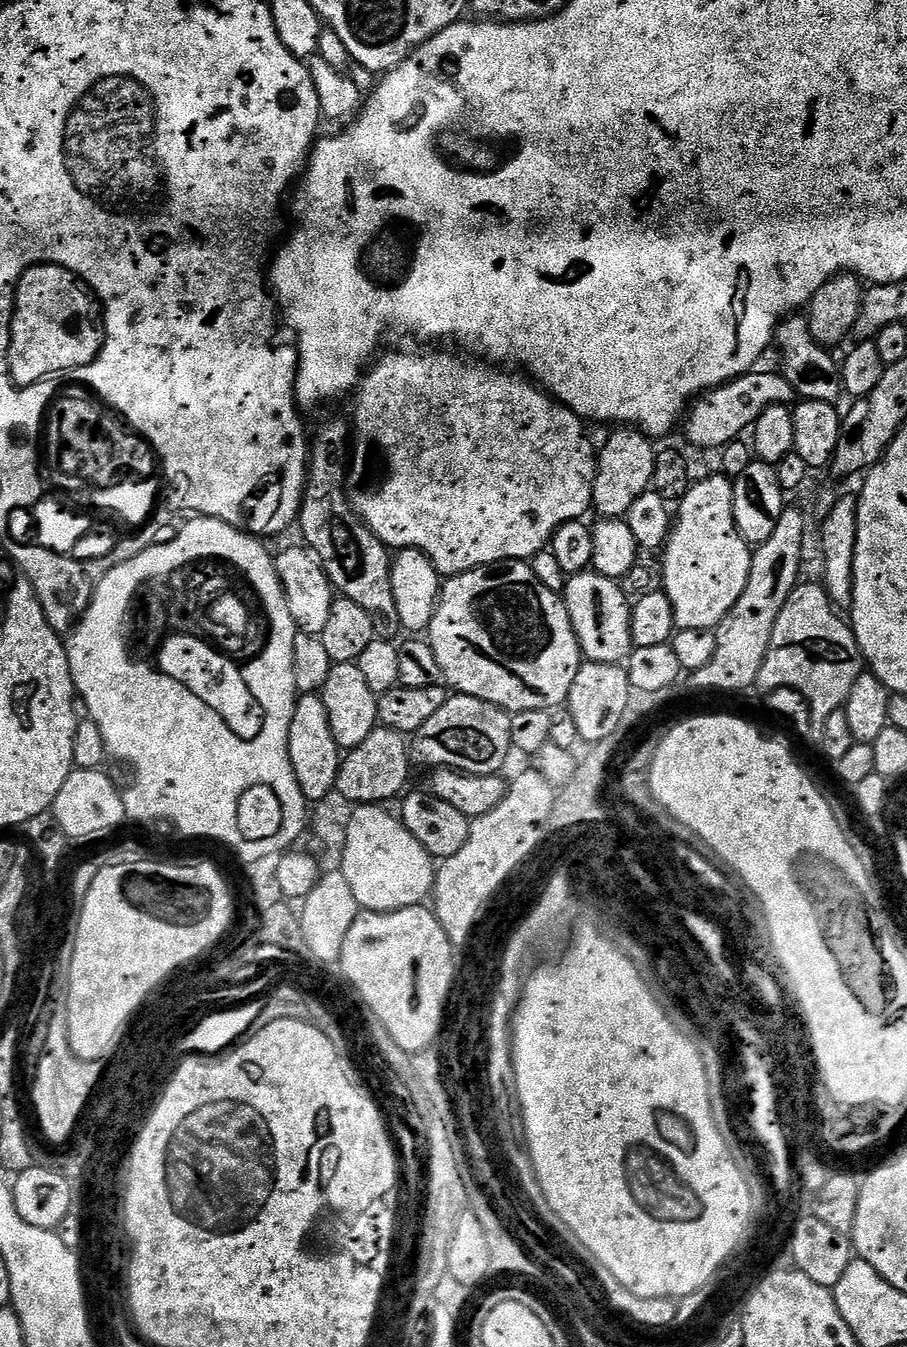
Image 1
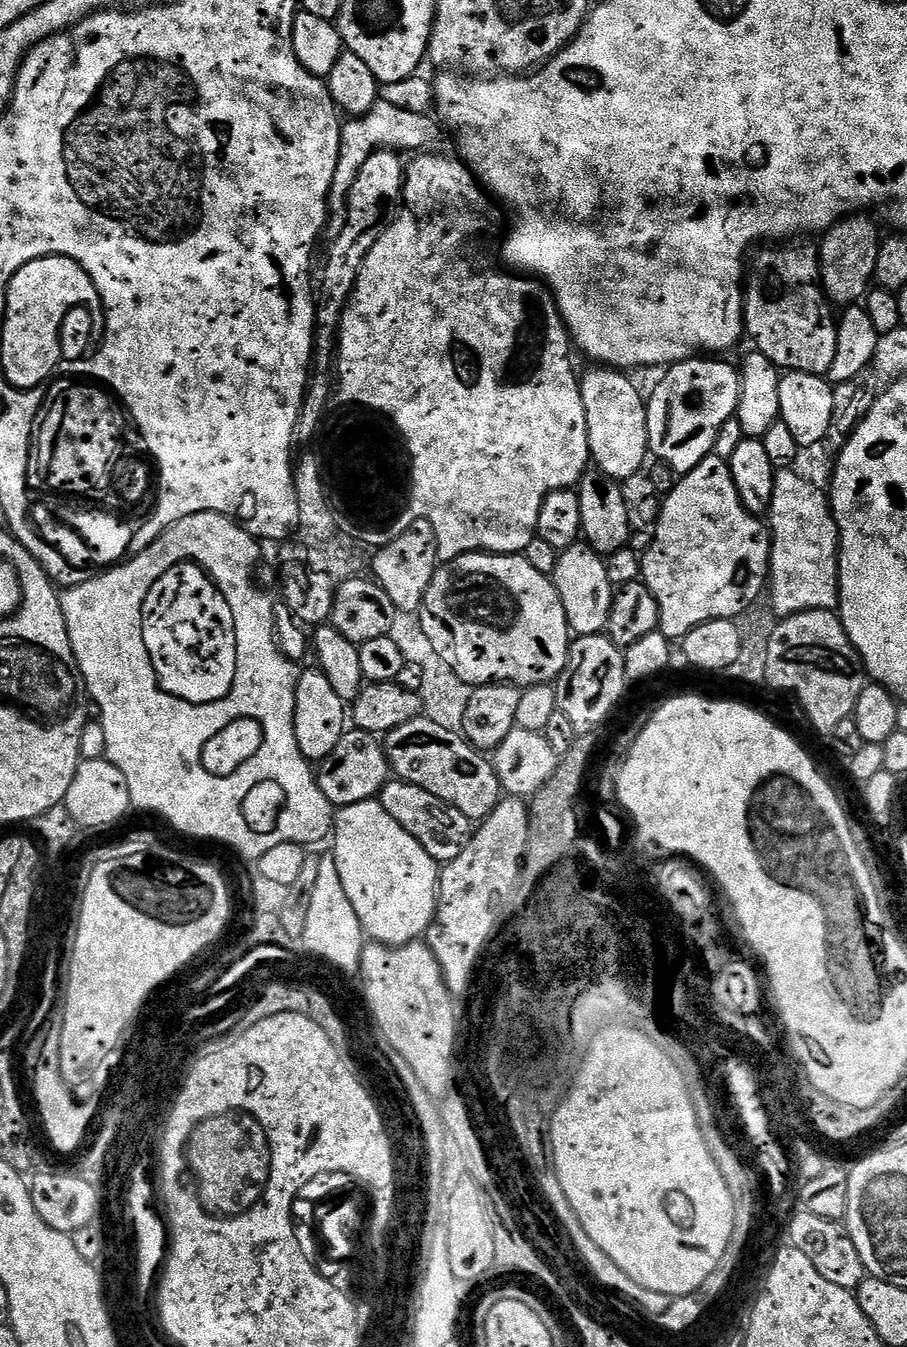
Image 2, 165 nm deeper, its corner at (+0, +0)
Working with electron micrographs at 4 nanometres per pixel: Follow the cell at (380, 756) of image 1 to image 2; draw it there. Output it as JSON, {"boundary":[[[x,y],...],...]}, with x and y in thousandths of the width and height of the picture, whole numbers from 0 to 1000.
{"boundary":[[[396,542],[380,543],[379,547],[351,567],[351,581],[355,589],[372,601],[390,598],[395,595],[413,594],[430,578],[428,561],[420,547]]]}

